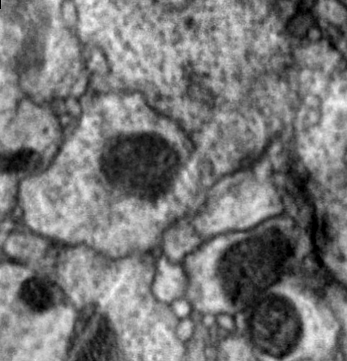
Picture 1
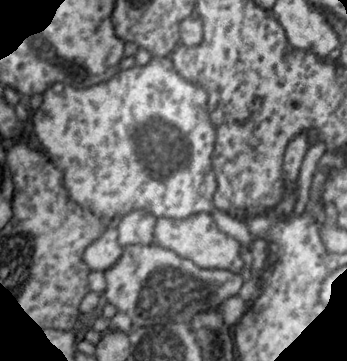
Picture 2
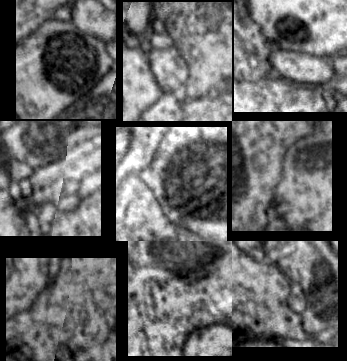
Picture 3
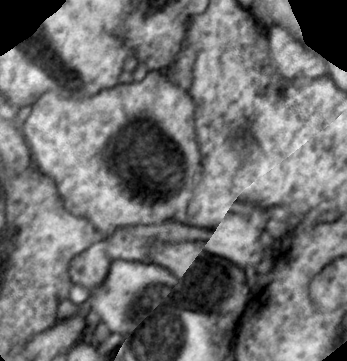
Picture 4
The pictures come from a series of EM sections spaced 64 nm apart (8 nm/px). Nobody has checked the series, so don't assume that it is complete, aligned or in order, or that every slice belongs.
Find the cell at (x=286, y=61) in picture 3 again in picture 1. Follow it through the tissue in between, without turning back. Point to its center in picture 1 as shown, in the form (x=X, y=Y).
(x=16, y=245)

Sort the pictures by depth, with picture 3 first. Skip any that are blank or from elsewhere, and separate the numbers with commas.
3, 4, 1, 2

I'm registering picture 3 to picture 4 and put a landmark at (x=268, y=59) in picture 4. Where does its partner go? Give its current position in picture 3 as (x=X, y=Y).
(x=229, y=330)

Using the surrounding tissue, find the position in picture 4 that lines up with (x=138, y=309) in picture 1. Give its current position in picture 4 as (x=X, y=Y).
(x=47, y=264)

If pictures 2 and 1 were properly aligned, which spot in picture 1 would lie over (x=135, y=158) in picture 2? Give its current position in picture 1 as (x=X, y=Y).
(x=130, y=188)

